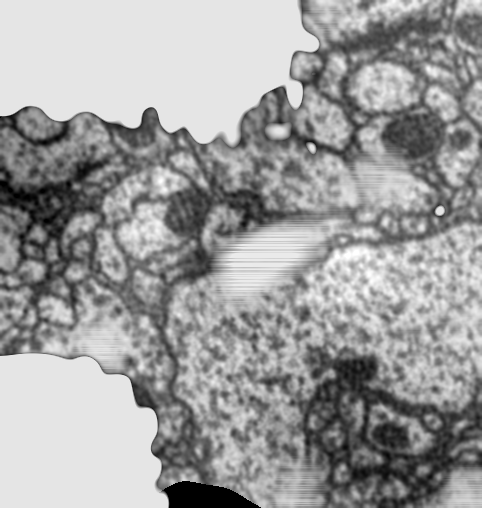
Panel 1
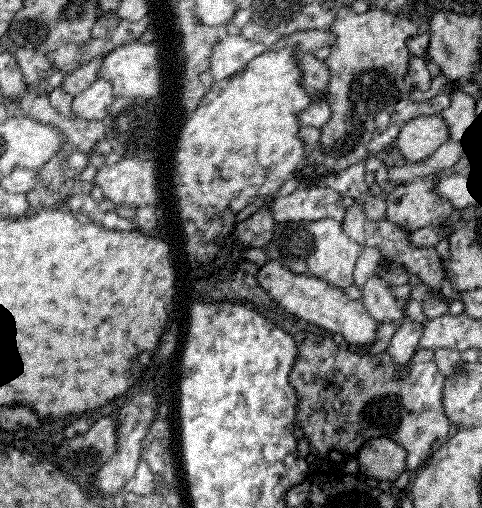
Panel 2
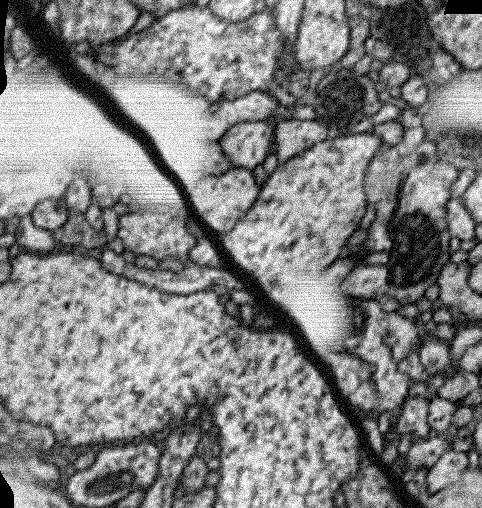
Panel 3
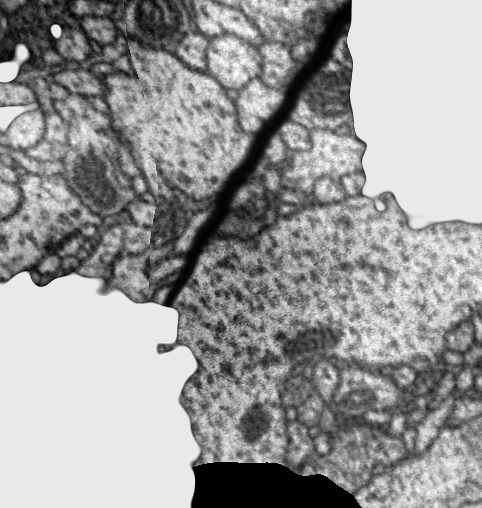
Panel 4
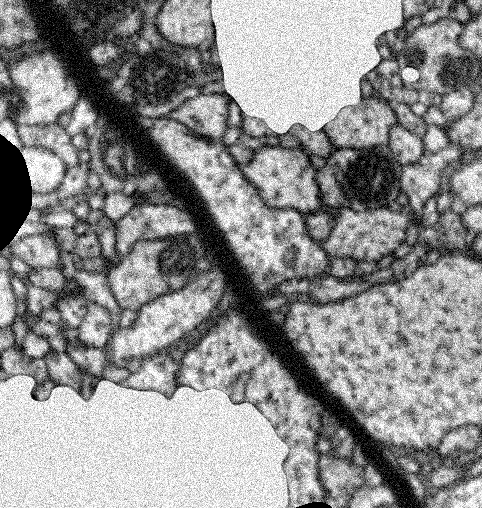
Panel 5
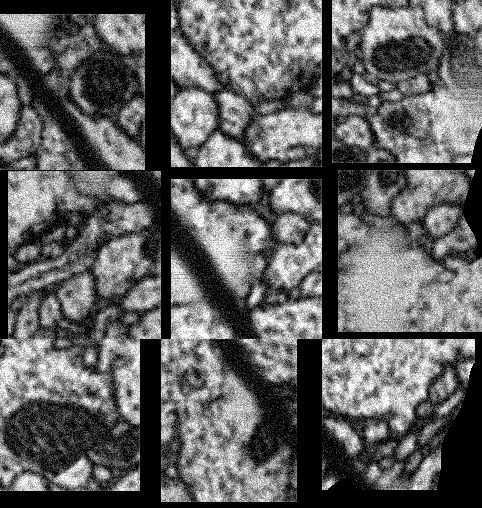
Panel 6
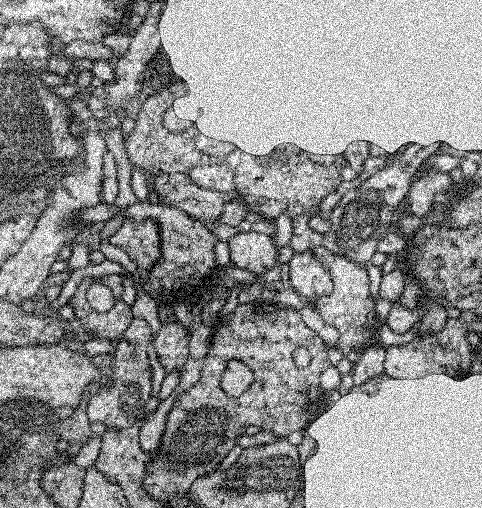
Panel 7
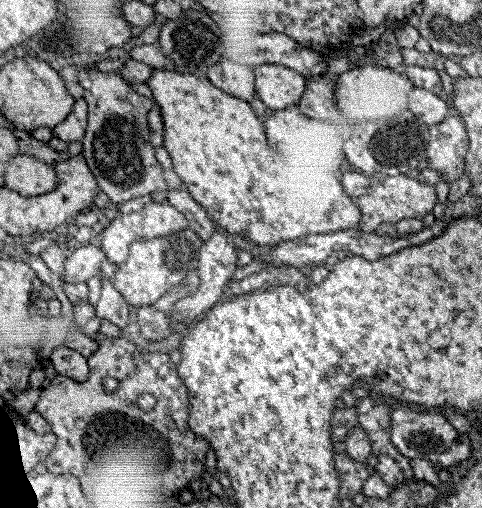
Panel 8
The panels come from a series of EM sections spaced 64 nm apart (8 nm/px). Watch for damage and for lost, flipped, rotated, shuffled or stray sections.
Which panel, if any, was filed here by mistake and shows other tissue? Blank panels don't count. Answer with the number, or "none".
7

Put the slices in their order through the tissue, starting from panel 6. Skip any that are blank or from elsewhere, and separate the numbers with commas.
6, 4, 1, 8, 3, 5, 2

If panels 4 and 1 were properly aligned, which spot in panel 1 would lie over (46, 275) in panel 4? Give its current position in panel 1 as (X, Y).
(68, 200)

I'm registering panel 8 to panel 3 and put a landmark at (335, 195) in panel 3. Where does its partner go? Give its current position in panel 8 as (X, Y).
(197, 137)

